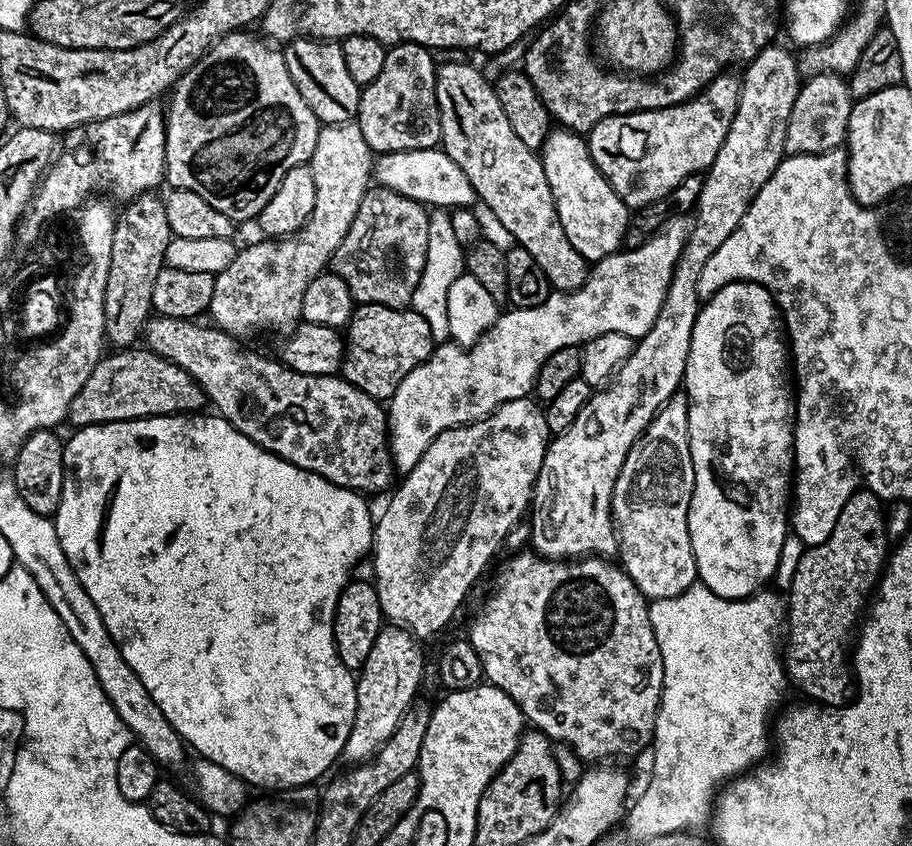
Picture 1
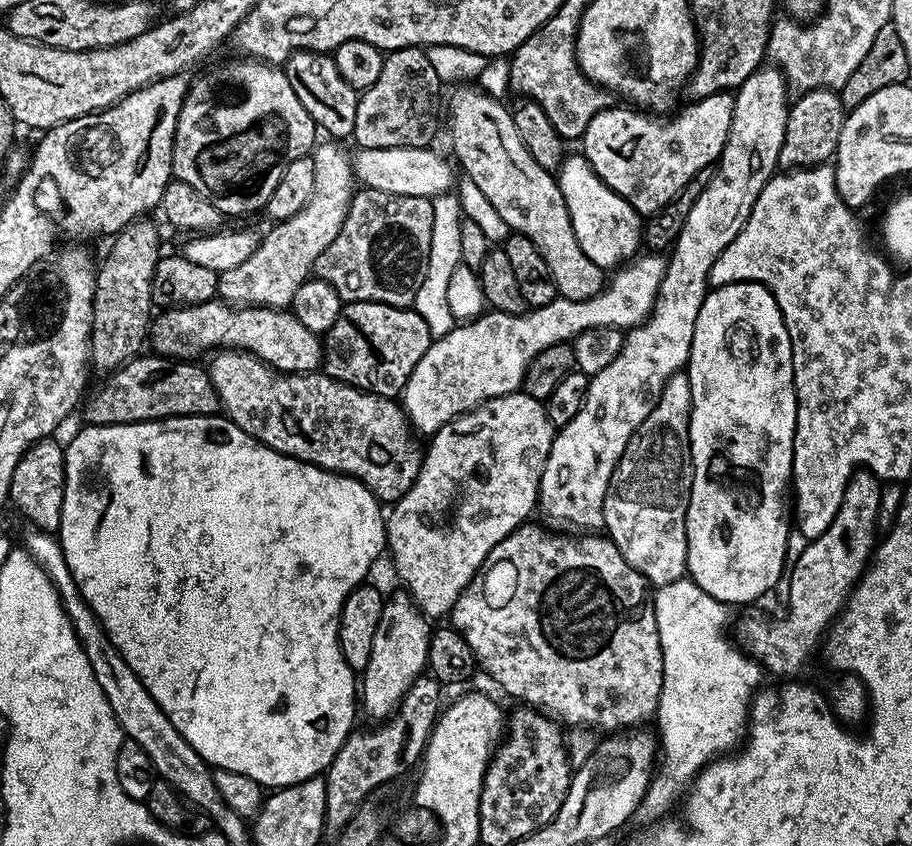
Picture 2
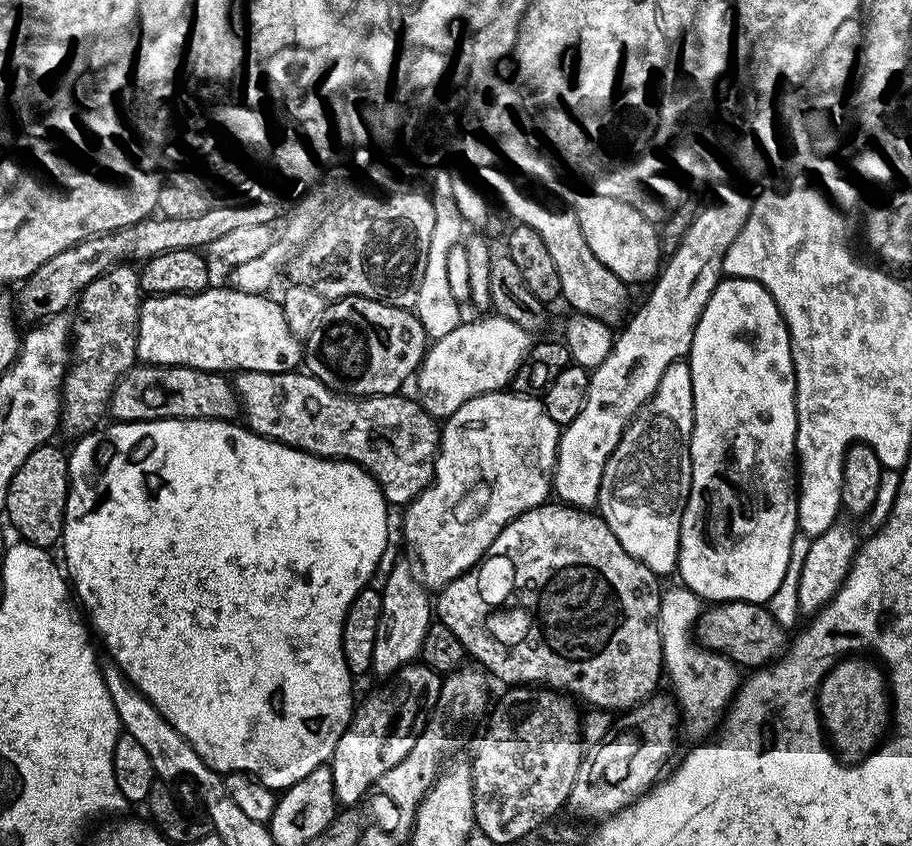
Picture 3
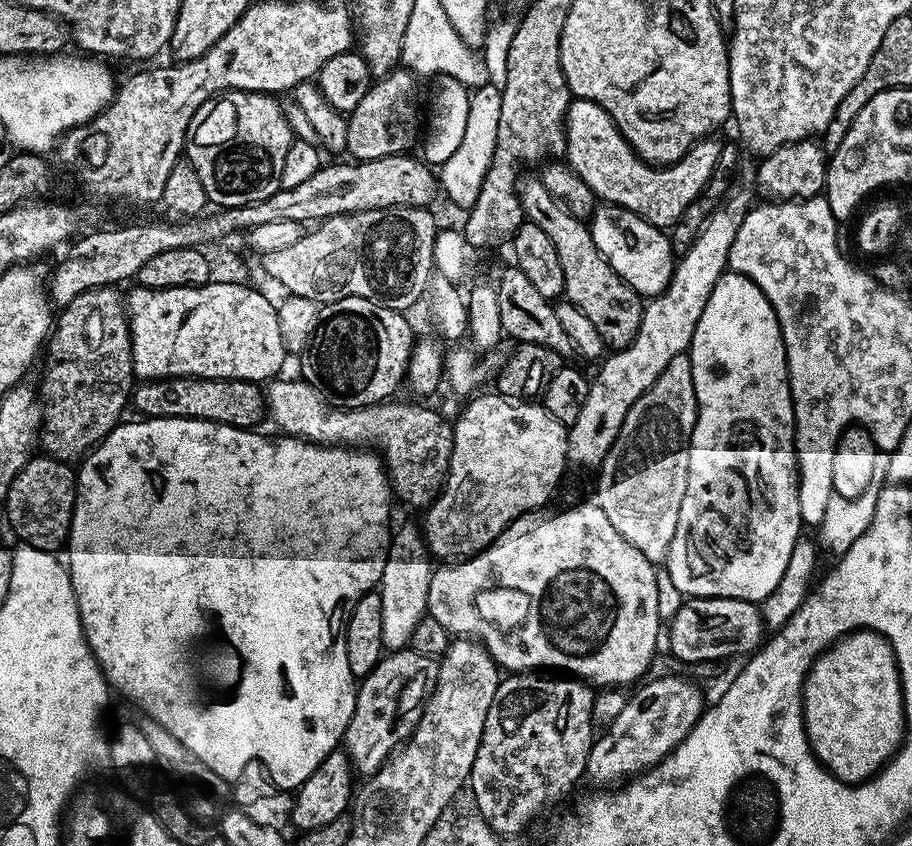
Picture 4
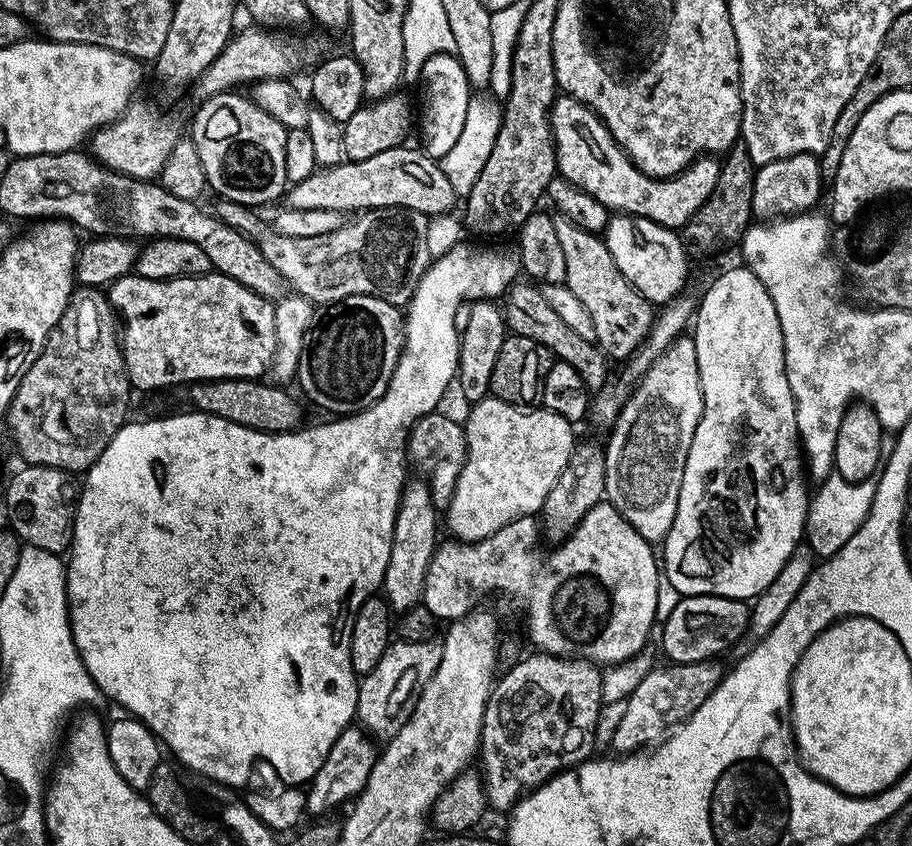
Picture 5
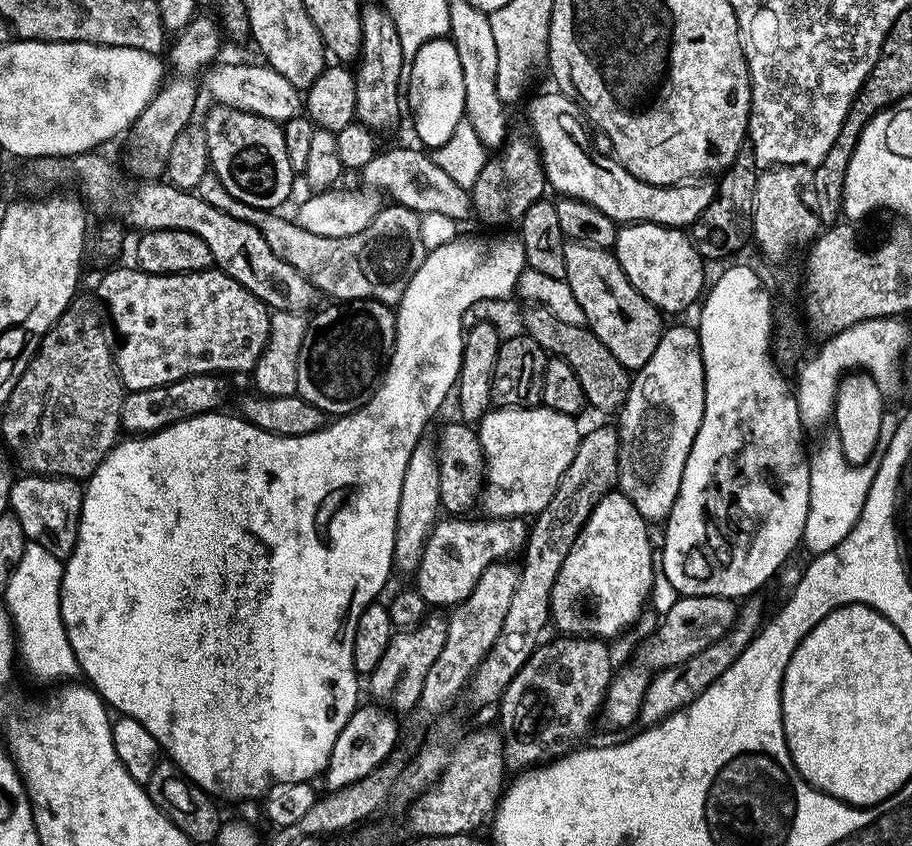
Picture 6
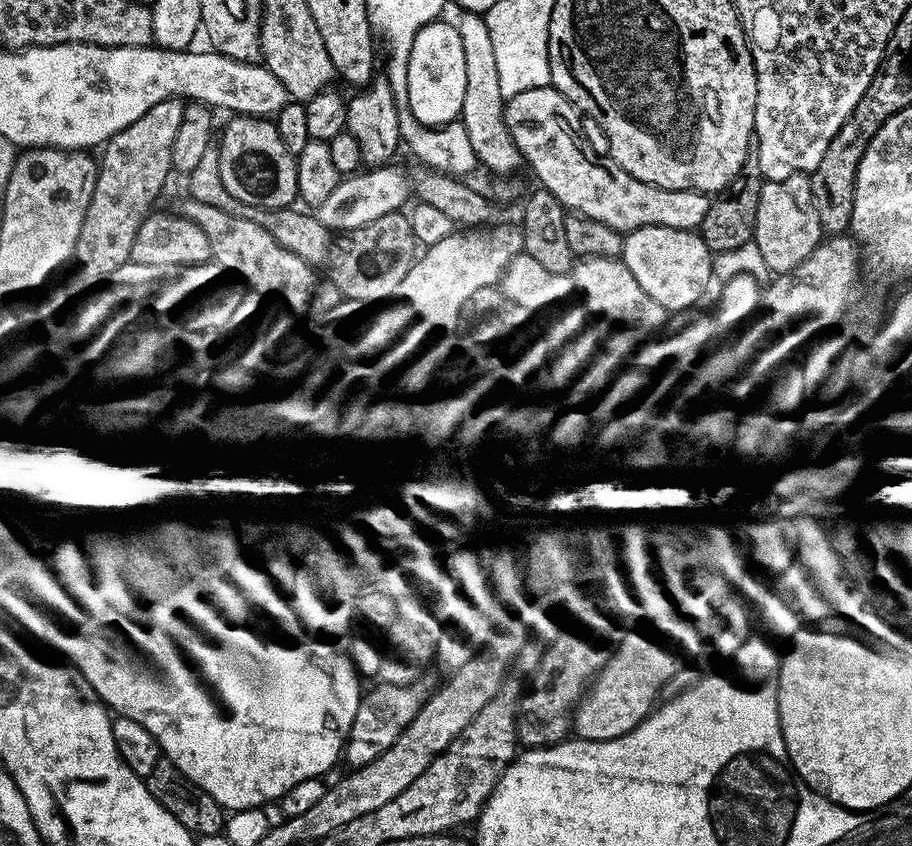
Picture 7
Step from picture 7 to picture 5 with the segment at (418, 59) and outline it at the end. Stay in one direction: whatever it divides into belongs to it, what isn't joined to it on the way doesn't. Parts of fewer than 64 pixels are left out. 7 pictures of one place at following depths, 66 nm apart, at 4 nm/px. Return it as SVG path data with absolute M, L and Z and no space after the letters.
M439 52L430 57L425 64L420 65L418 75L424 79L424 117L419 117L418 128L424 131L424 144L422 151L434 161L439 161L446 154L450 154L450 150L454 150L454 142L458 142L458 138L462 138L462 126L466 126L466 122L470 118L468 112L468 92L470 93L470 85L466 78L466 70L460 65L460 60L451 52Z

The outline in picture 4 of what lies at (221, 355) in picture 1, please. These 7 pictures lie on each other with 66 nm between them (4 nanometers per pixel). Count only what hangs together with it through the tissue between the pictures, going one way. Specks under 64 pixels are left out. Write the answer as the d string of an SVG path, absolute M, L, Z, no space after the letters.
M276 378L267 385L266 388L266 412L272 420L281 428L283 435L288 438L298 440L306 440L309 444L322 444L325 446L367 446L369 449L378 450L379 455L384 461L384 467L388 474L388 479L392 485L392 490L397 501L400 500L404 504L413 504L419 510L427 509L432 503L434 497L444 486L444 478L448 475L448 463L452 460L452 429L453 425L440 412L435 412L432 408L423 408L420 404L392 404L396 402L381 402L379 404L371 404L365 408L334 408L329 407L321 392L314 390L314 386L310 386L303 378L295 378L296 380L284 380L285 378Z

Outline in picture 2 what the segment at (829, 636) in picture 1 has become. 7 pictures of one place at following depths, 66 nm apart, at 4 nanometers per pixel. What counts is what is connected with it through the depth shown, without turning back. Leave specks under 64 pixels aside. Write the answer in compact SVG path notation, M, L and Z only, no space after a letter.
M857 470L848 480L846 490L842 494L842 502L838 506L838 514L834 514L834 522L826 526L826 530L818 538L807 541L804 549L796 556L796 568L800 573L796 576L796 593L788 600L788 613L781 620L768 620L762 613L756 612L753 616L744 616L740 621L735 621L734 640L743 651L747 652L757 664L768 668L776 678L796 678L800 671L812 660L812 655L818 652L826 633L848 603L852 589L856 587L864 570L868 566L872 553L878 543L877 520L880 516L880 500L882 481L873 472Z

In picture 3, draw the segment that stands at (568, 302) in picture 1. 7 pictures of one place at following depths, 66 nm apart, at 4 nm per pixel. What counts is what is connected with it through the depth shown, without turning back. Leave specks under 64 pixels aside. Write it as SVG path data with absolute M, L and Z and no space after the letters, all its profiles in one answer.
M484 314L481 320L462 322L446 338L431 341L425 351L424 361L420 364L414 385L420 393L420 405L431 416L447 418L470 398L487 392L507 389L516 377L518 366L526 358L534 343L533 333L514 326L510 318L495 314Z

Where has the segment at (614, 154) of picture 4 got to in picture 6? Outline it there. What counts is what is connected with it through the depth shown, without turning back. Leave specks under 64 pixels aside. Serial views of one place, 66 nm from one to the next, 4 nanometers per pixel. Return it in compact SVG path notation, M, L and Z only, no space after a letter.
M551 91L534 97L528 104L528 124L532 127L530 135L536 141L536 147L540 149L540 157L544 163L544 178L551 191L553 188L560 196L569 196L602 210L606 218L616 221L620 226L657 224L663 228L684 230L700 217L702 210L706 210L706 206L710 206L710 202L716 196L716 184L711 179L704 178L699 182L682 184L647 184L634 178L634 174L630 174L611 155L603 156L598 149L592 148L592 140L588 137L587 130L584 129L586 120L578 105L563 92Z

